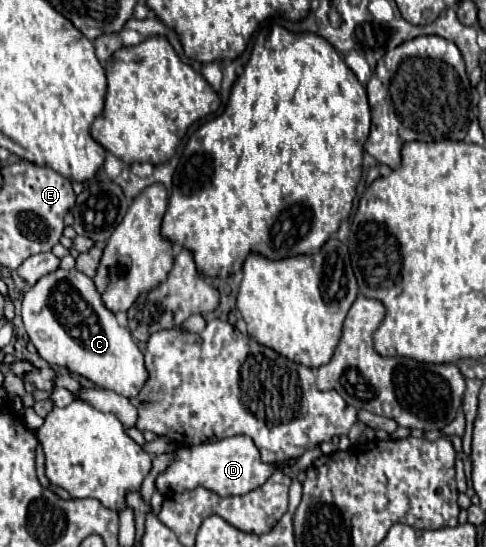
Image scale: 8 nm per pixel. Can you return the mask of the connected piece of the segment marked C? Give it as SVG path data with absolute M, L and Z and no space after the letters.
M56 269L42 277L22 299L22 321L38 355L50 365L60 365L124 397L136 397L148 379L144 355L128 329L120 327L114 313L104 309L92 279L70 269Z

